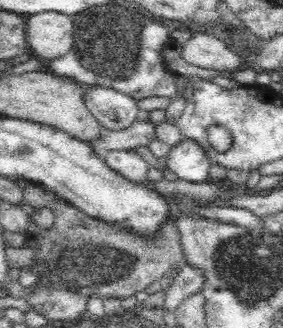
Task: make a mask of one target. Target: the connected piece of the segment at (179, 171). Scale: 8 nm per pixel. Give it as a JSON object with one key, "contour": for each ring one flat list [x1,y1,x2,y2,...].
{"contour":[[187,137,171,147,165,158,167,168,179,178,193,182,209,179,211,159,197,142]]}

